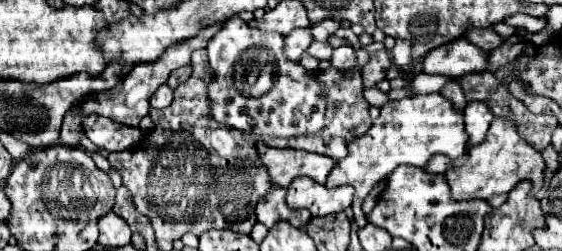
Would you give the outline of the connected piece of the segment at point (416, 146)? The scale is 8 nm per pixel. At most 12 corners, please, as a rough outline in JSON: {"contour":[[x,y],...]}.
{"contour":[[441,94],[391,100],[325,184],[355,188],[351,210],[399,164],[455,160],[469,138]]}

